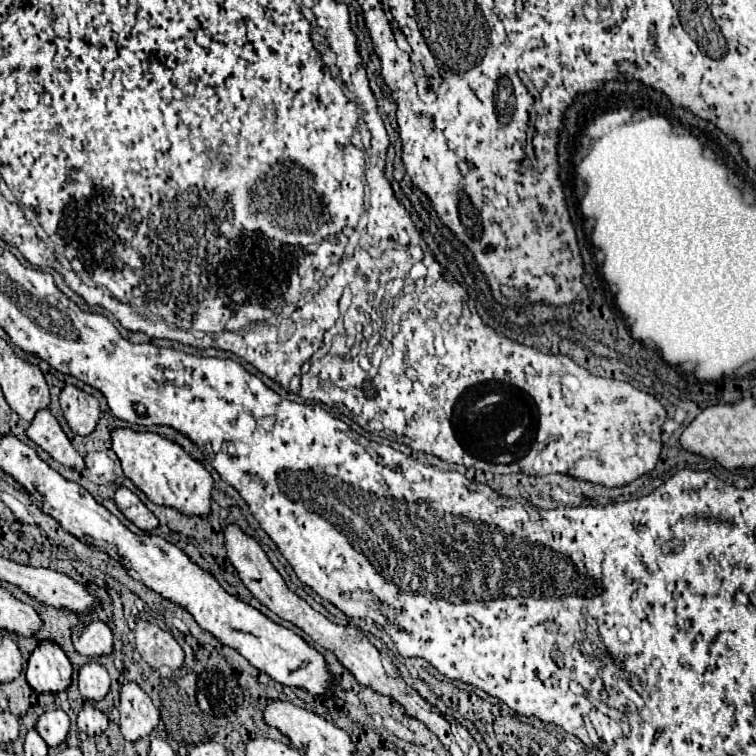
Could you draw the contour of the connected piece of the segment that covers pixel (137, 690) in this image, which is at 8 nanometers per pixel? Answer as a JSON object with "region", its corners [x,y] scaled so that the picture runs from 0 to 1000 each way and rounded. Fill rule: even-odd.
{"region":[[[169,902],[159,913],[159,966],[167,981],[196,976],[209,960],[212,942],[201,931],[198,921],[177,902]]]}

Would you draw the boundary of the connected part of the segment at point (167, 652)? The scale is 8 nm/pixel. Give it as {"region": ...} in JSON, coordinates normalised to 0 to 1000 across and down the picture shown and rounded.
{"region":[[[180,820],[177,844],[180,844],[180,860],[185,862],[188,873],[201,884],[214,884],[214,881],[222,881],[225,886],[241,884],[243,860],[225,836],[214,833],[201,823]]]}

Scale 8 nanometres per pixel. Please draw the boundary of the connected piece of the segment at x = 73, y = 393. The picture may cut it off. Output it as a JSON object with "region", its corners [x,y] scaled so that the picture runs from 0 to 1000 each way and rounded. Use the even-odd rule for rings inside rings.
{"region":[[[87,508],[82,513],[79,540],[82,540],[82,548],[90,558],[90,563],[103,577],[116,577],[130,561],[130,553],[132,553],[130,529],[122,521],[111,519],[95,508]]]}

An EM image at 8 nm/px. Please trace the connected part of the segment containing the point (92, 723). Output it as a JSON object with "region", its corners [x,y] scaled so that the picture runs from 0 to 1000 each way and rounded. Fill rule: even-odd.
{"region":[[[116,934],[116,937],[106,939],[101,960],[108,968],[114,968],[116,974],[127,974],[127,971],[135,971],[143,963],[143,950],[132,939],[127,939],[124,934]]]}

